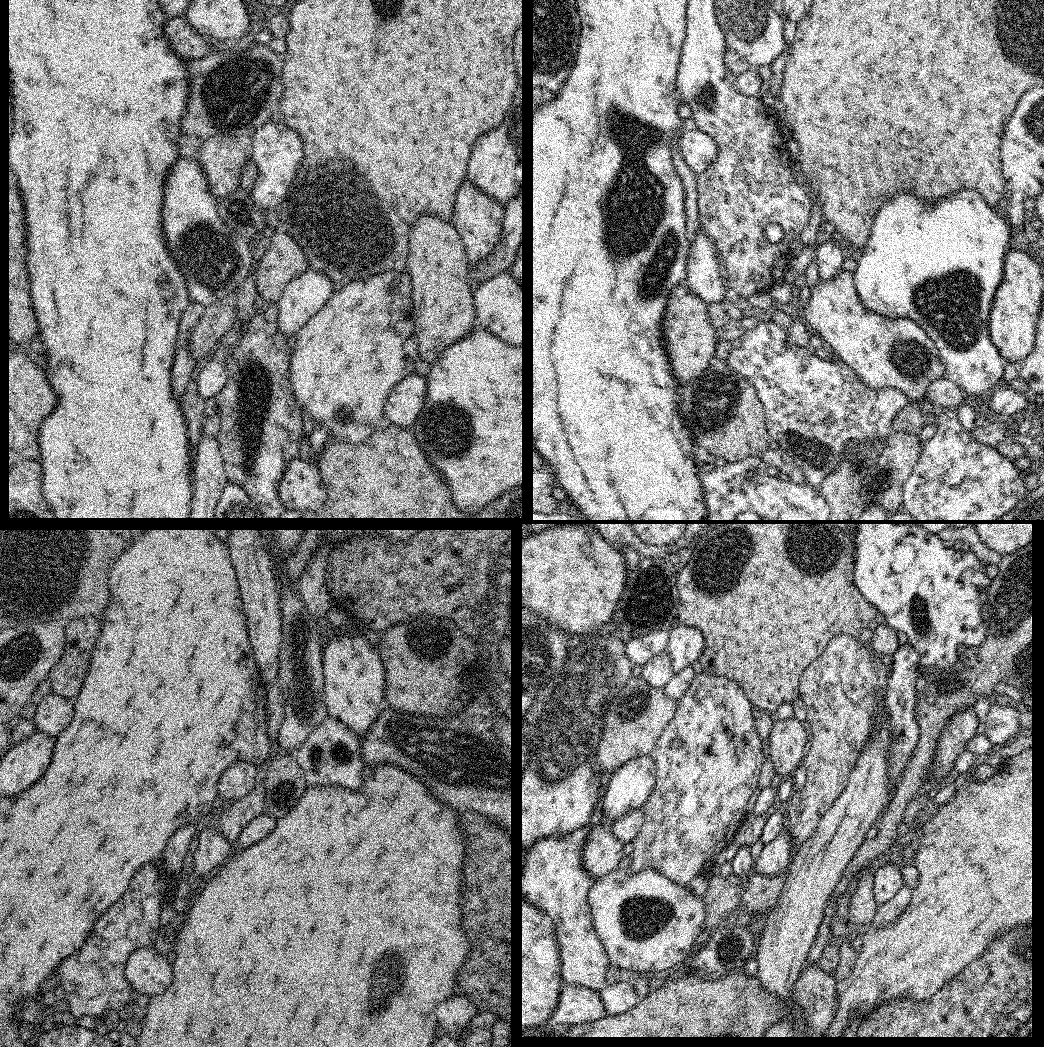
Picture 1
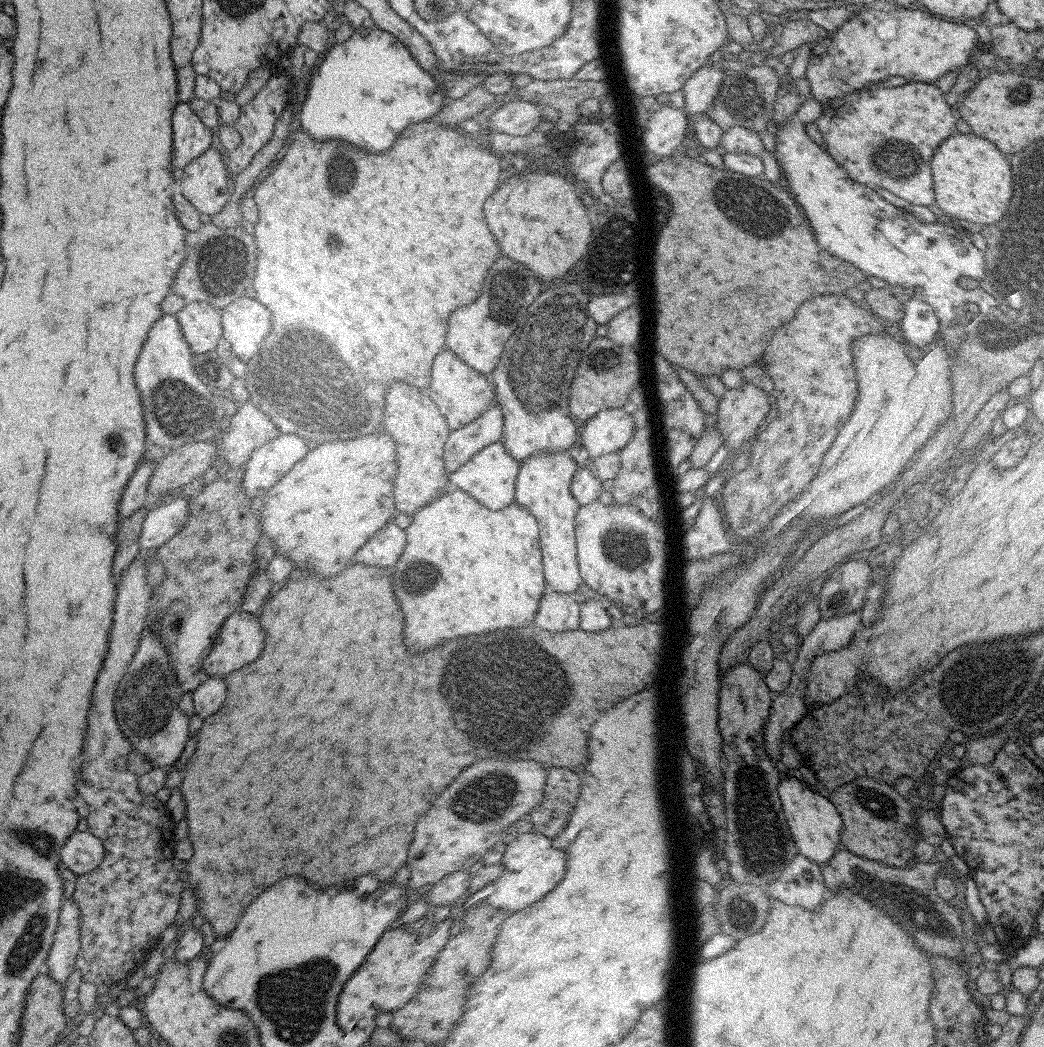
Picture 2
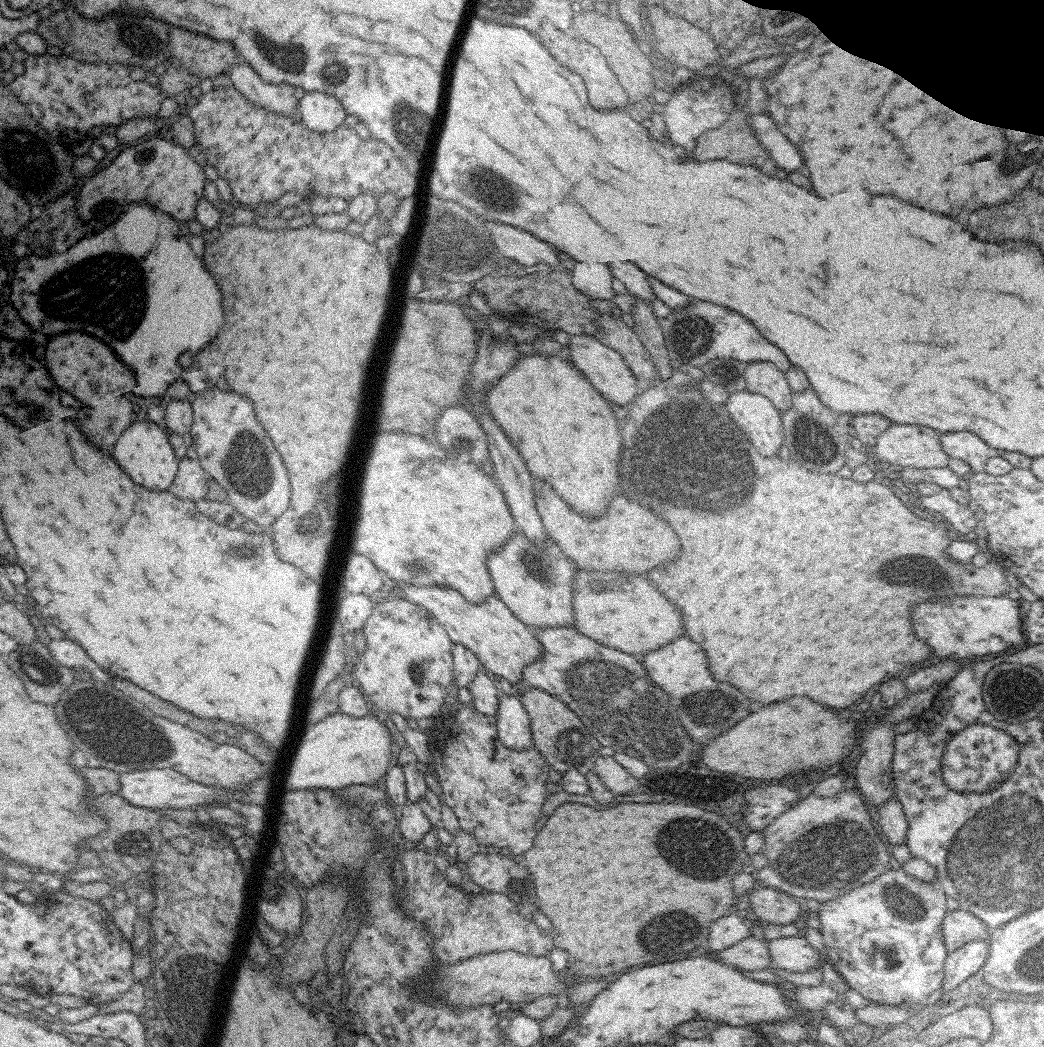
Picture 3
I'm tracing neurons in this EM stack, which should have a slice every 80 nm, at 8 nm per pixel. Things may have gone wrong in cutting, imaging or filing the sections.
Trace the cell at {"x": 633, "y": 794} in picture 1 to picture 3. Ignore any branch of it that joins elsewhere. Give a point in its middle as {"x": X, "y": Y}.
{"x": 512, "y": 725}

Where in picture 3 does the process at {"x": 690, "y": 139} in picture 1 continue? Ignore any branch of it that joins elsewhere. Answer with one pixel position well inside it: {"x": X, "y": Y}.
{"x": 322, "y": 115}

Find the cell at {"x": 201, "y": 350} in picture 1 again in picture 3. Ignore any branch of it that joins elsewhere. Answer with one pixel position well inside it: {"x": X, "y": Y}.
{"x": 650, "y": 337}

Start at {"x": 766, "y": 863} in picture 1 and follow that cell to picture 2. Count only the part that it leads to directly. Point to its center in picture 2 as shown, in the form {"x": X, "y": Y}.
{"x": 704, "y": 539}

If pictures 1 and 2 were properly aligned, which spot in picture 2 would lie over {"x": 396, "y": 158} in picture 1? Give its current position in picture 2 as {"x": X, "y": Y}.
{"x": 359, "y": 340}

